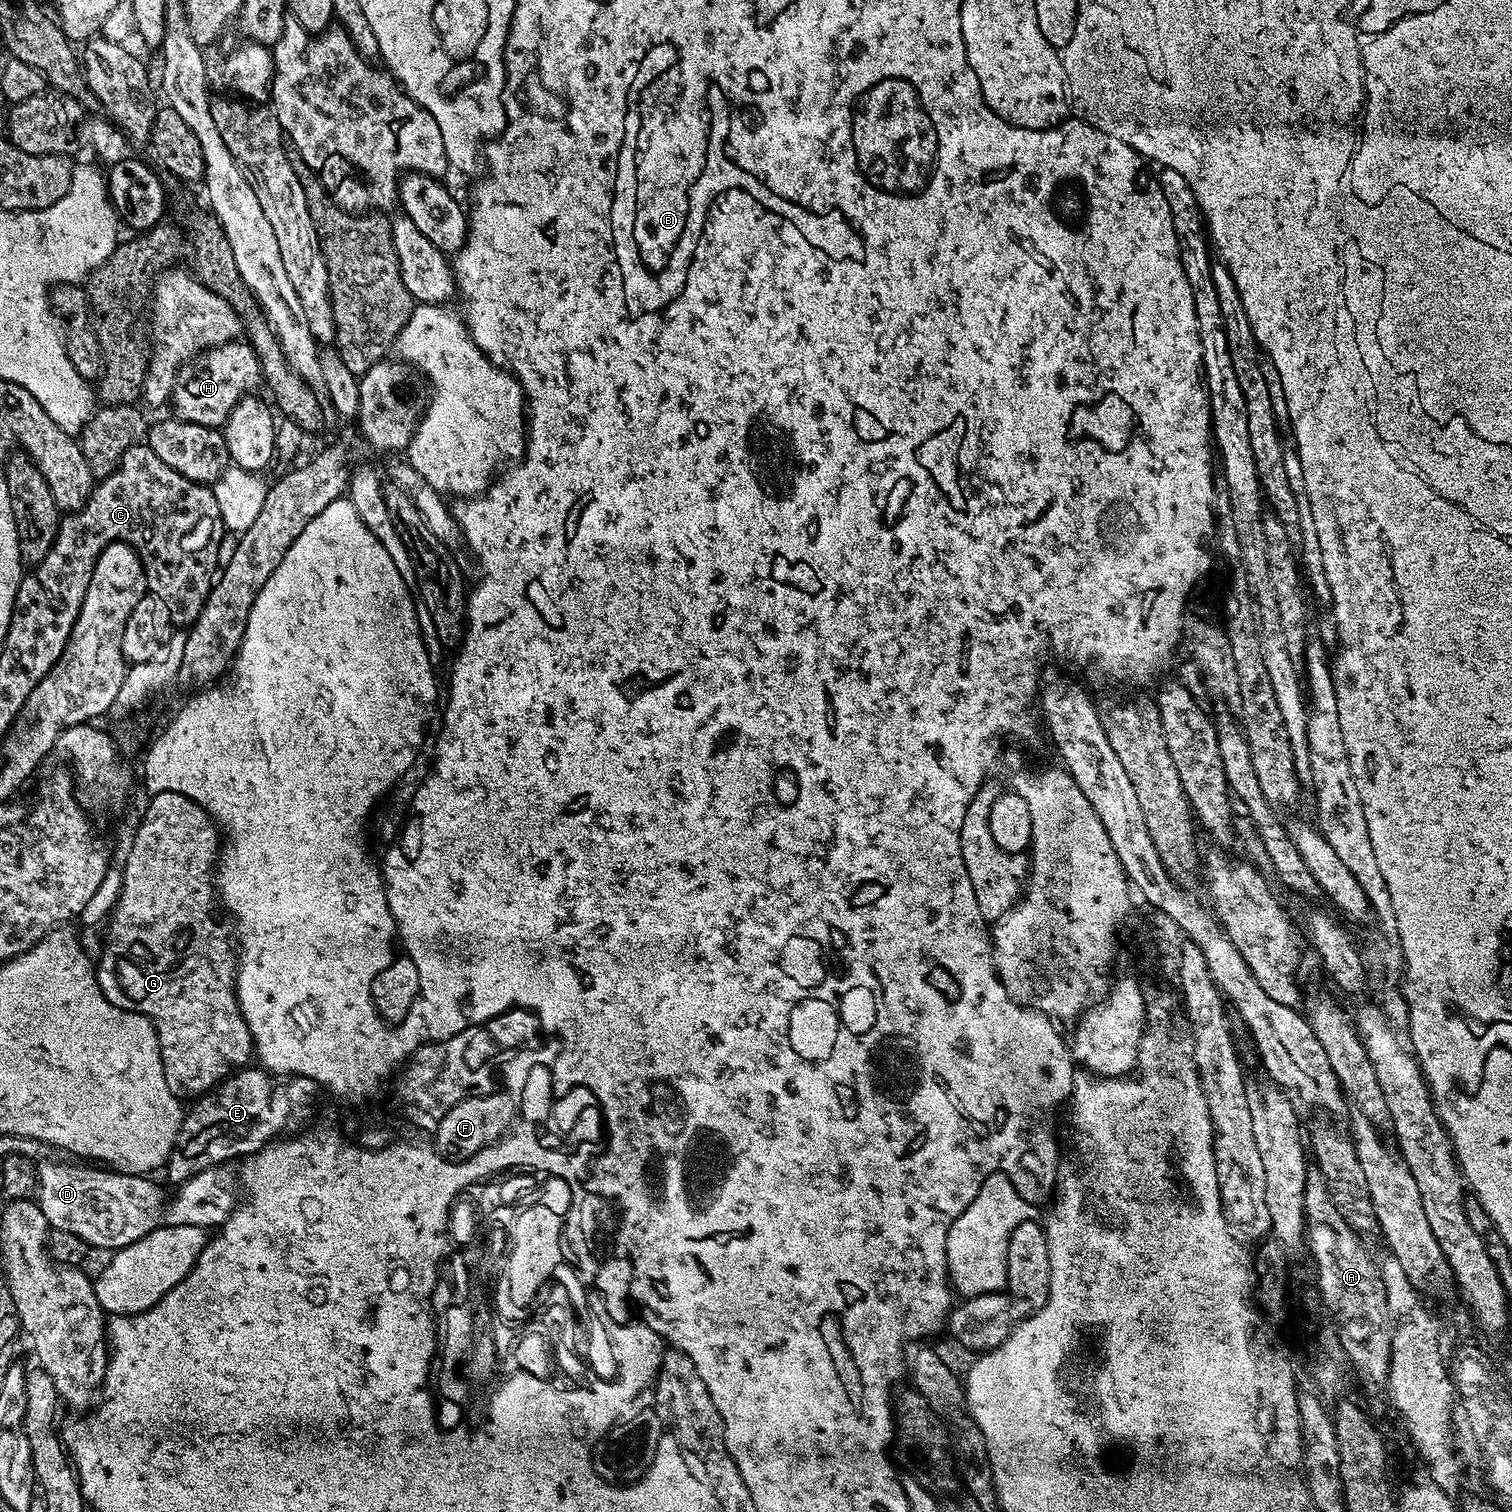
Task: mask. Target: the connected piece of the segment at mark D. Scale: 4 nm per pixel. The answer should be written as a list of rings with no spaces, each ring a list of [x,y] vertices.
[[[47,1160],[36,1170],[36,1203],[42,1214],[46,1214],[49,1228],[78,1234],[78,1238],[85,1240],[93,1249],[124,1248],[163,1226],[196,1226],[216,1230],[238,1207],[238,1176],[228,1166],[207,1168],[194,1174],[175,1185],[176,1193],[168,1200],[167,1194],[144,1174],[118,1172],[104,1166],[85,1166],[80,1162],[59,1164],[56,1160]]]

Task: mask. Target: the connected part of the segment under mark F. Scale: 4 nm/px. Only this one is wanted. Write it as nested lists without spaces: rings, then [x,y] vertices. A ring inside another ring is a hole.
[[[500,1090],[463,1099],[442,1116],[442,1121],[432,1134],[434,1136],[433,1147],[441,1157],[452,1163],[469,1160],[482,1149],[489,1147],[509,1133],[512,1128],[510,1126],[521,1109],[521,1093],[516,1090],[515,1092]]]

